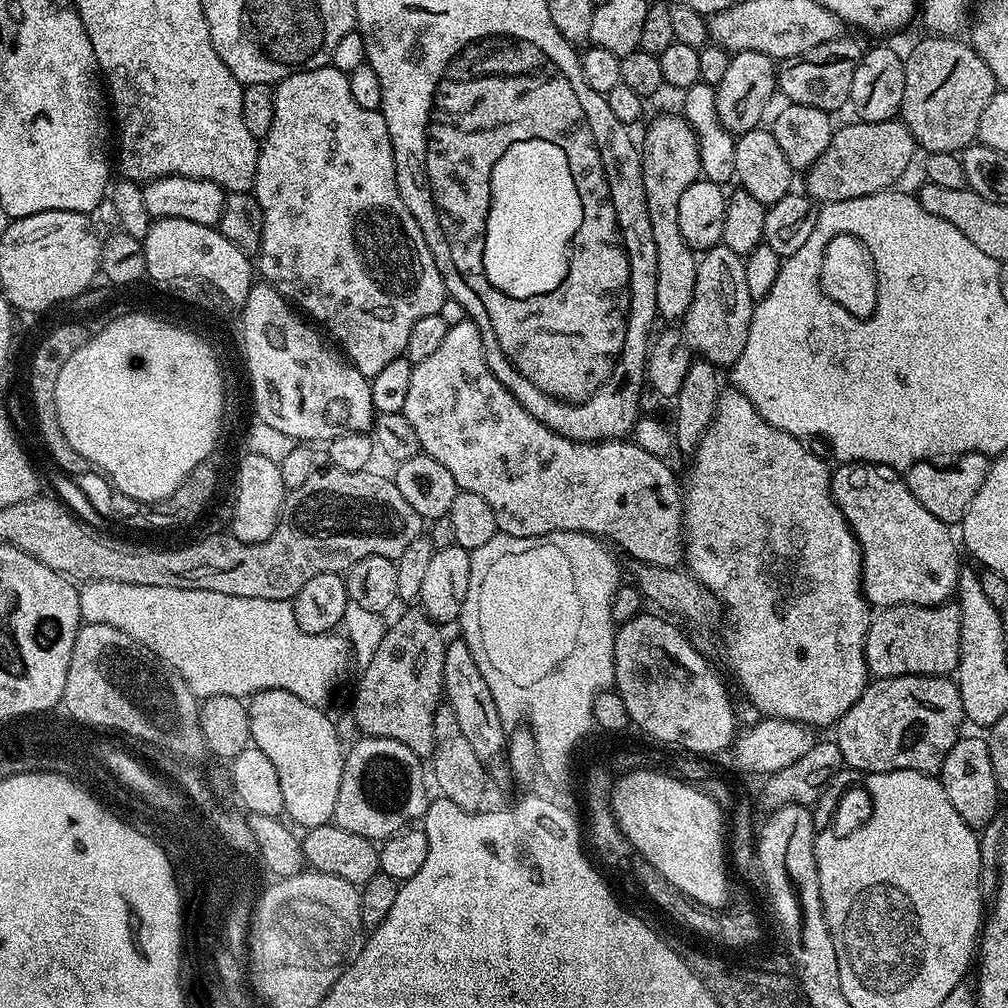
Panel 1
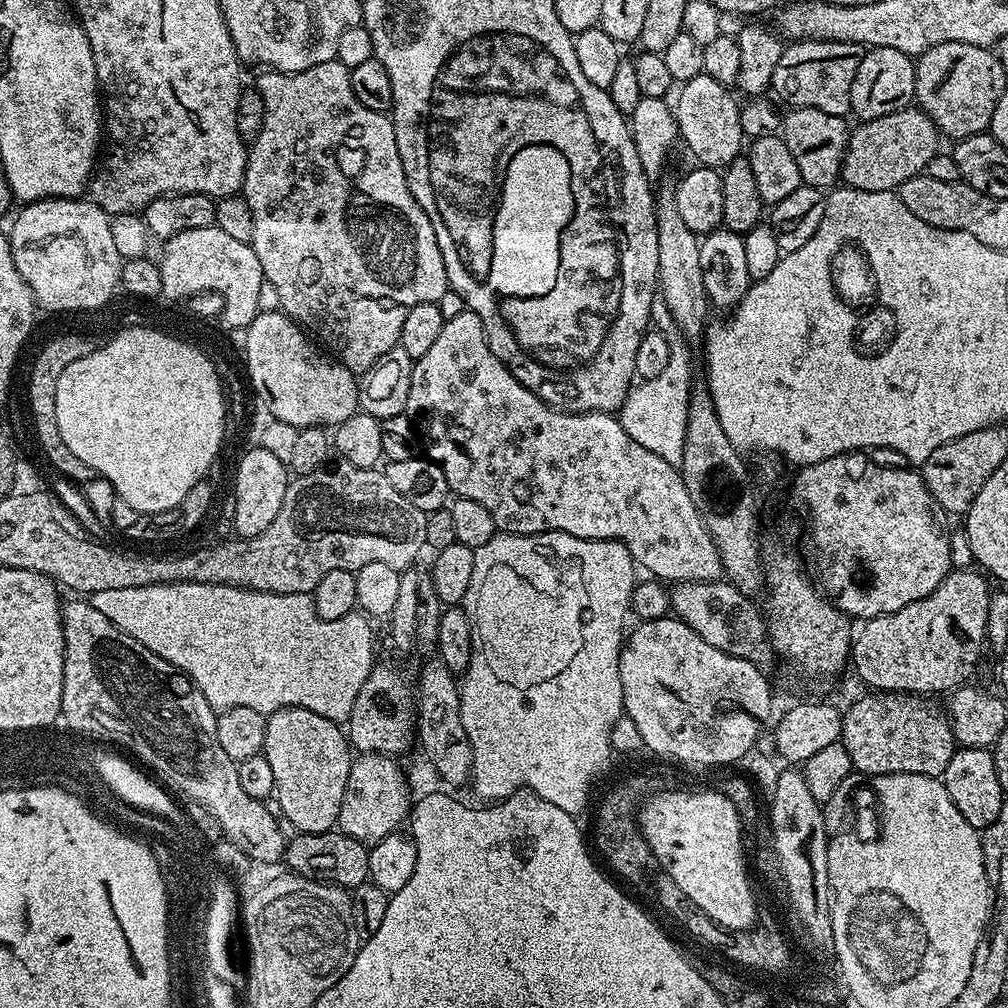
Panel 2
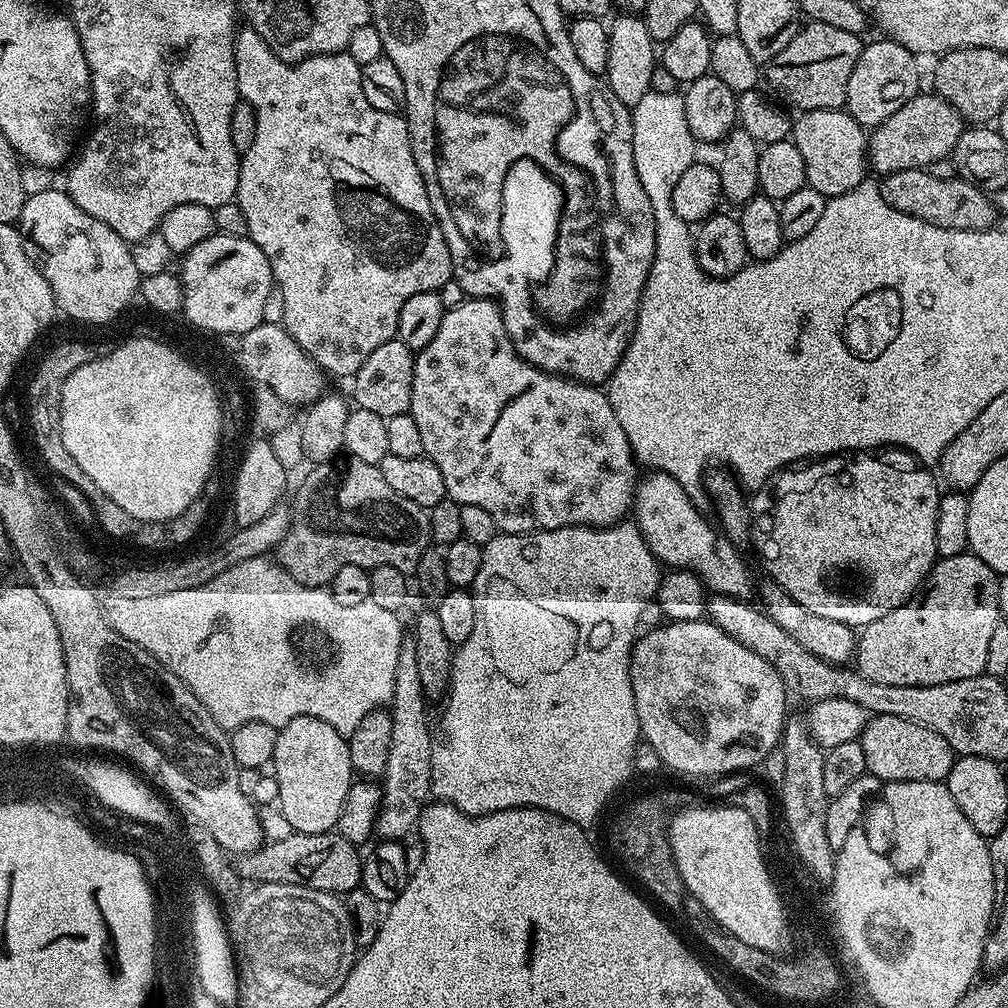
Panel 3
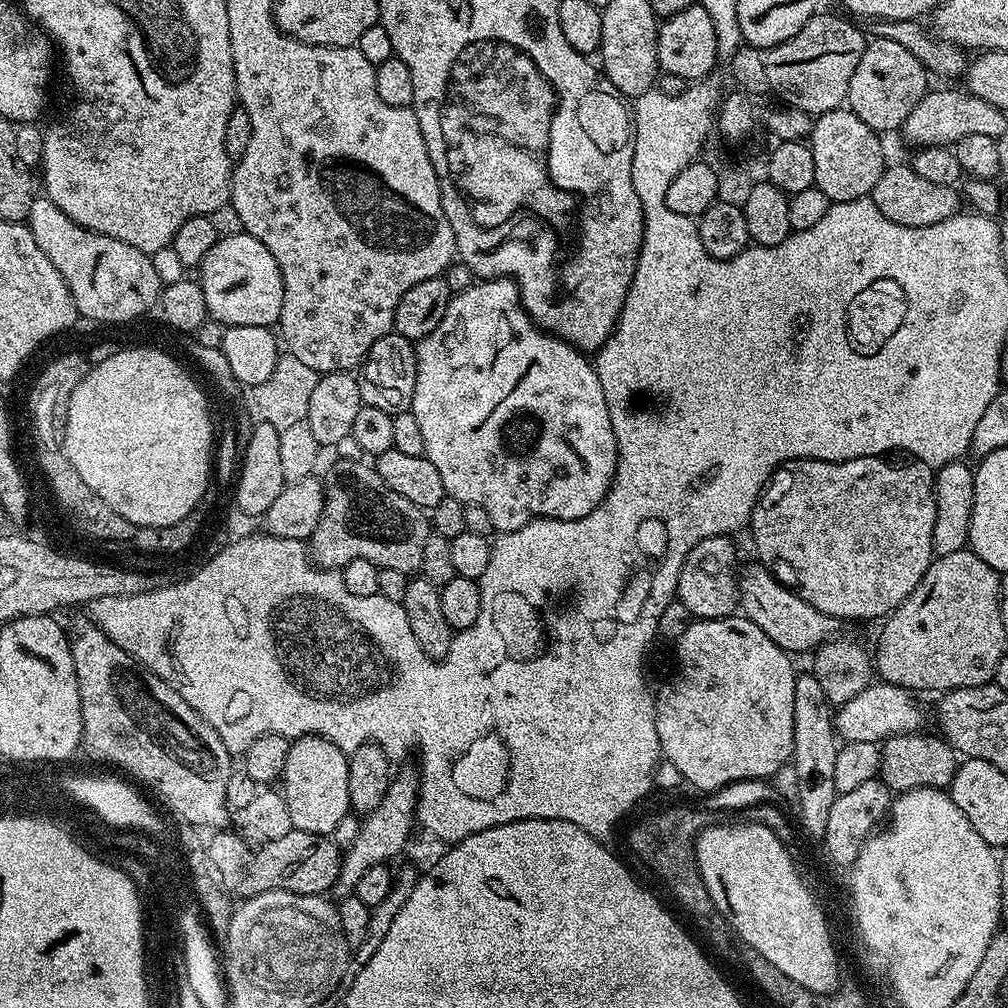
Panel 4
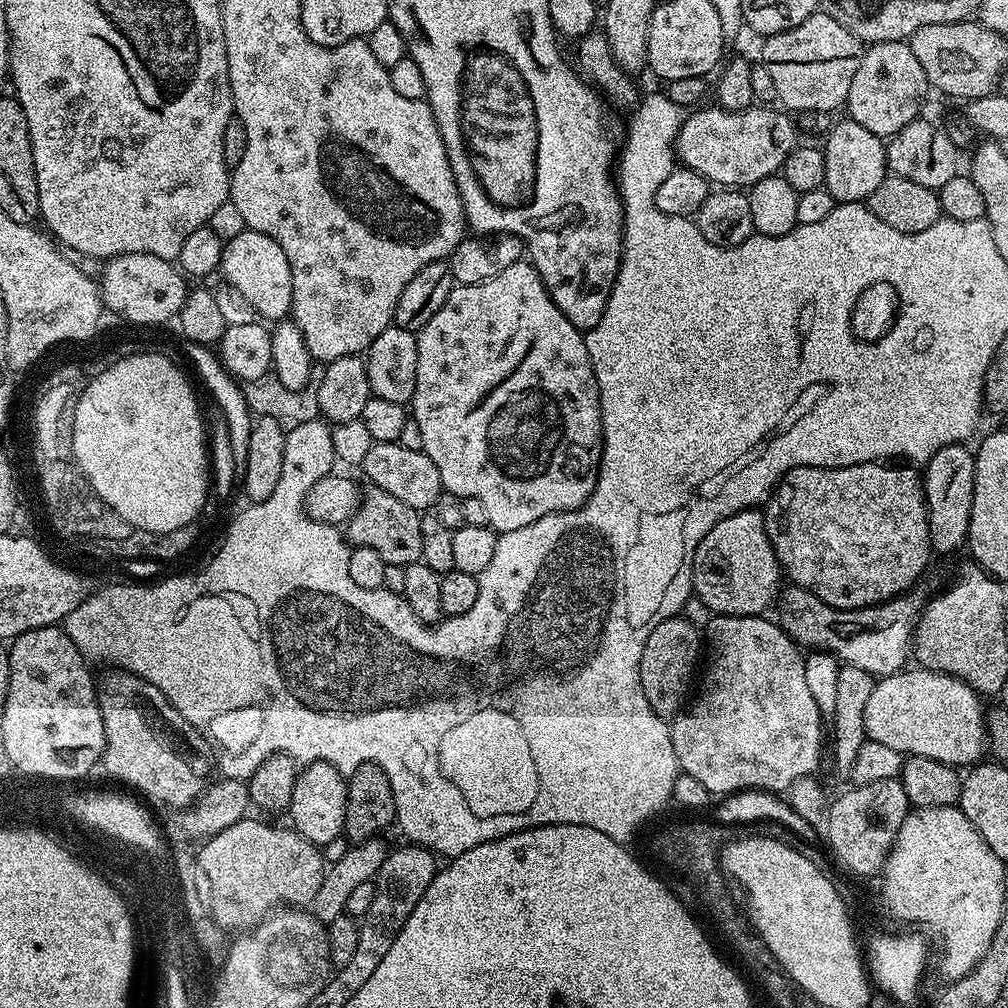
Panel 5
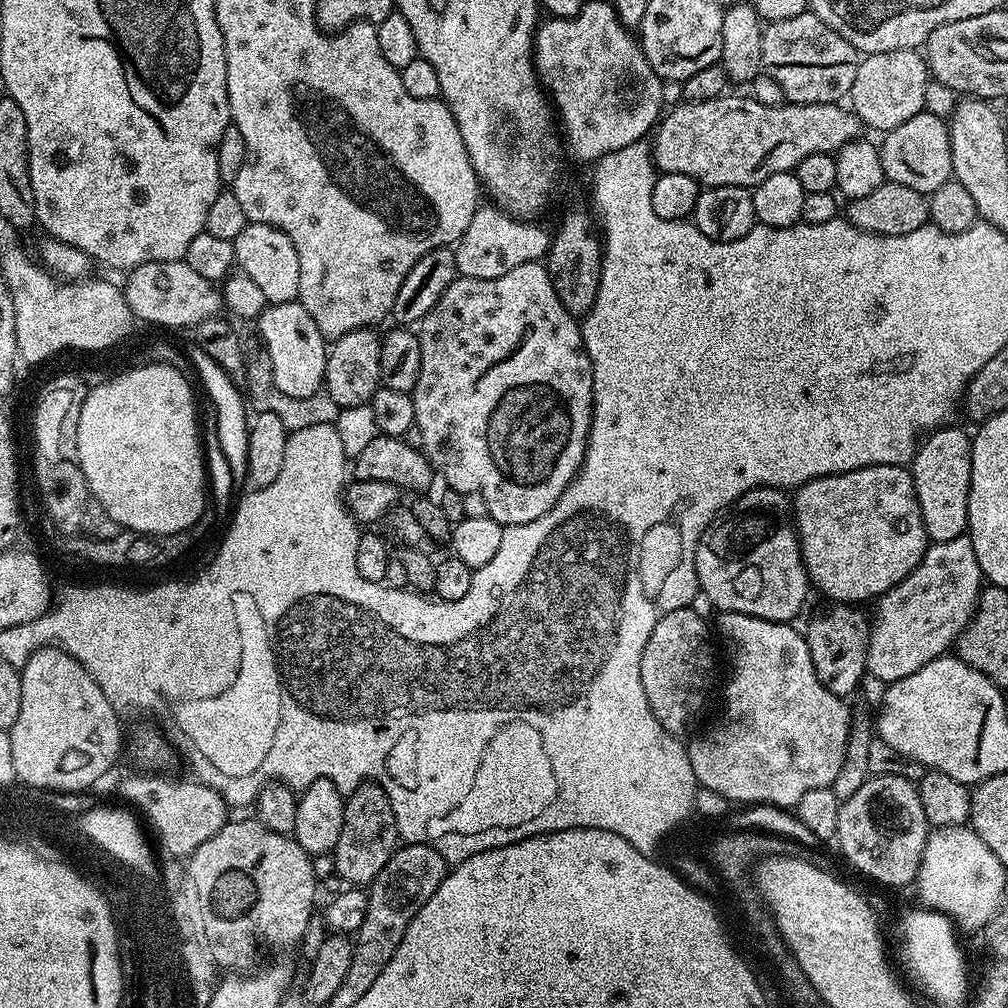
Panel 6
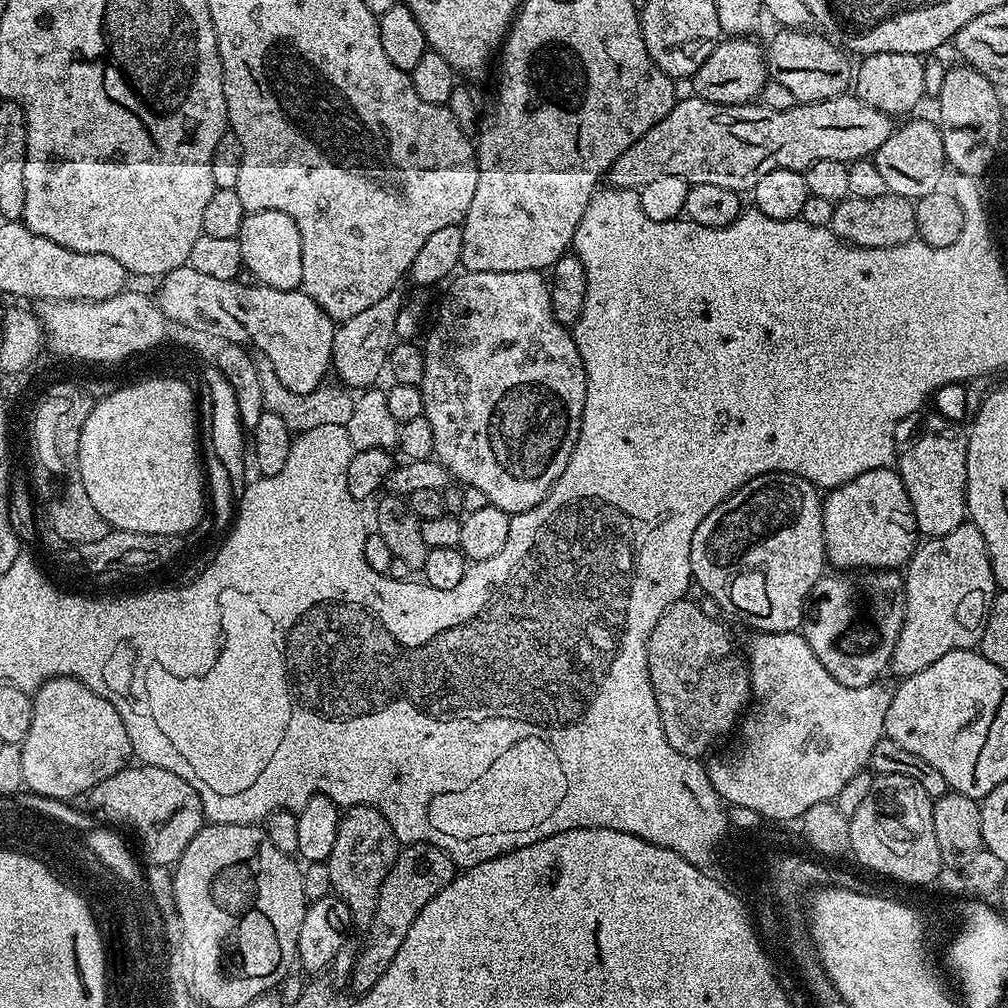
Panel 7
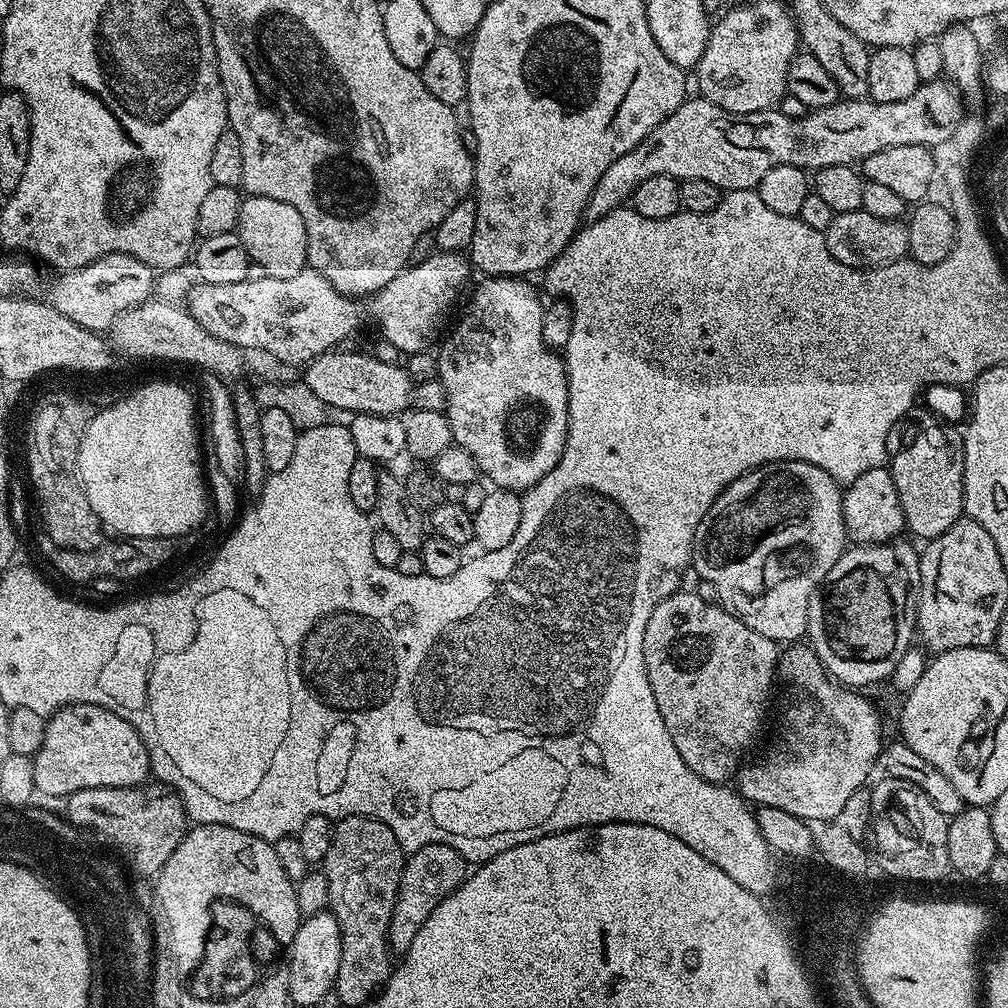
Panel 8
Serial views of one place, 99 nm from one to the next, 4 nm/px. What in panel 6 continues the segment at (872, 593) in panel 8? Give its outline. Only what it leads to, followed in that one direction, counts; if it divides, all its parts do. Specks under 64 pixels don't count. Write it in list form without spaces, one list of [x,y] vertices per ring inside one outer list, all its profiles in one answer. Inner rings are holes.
[[[837,603],[829,612],[814,617],[808,629],[802,632],[822,686],[826,686],[830,694],[841,698],[848,698],[859,686],[860,679],[866,676],[870,620],[867,615],[864,617],[864,610],[860,606]]]

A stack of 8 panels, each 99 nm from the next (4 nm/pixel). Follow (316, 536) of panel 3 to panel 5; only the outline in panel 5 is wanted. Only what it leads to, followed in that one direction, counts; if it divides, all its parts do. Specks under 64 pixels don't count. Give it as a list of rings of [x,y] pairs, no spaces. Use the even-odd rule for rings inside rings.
[[[369,487],[363,493],[360,508],[349,518],[346,525],[346,539],[349,545],[361,548],[370,546],[370,550],[378,550],[388,564],[421,563],[422,526],[421,513],[416,512],[406,502],[386,494],[386,490]]]

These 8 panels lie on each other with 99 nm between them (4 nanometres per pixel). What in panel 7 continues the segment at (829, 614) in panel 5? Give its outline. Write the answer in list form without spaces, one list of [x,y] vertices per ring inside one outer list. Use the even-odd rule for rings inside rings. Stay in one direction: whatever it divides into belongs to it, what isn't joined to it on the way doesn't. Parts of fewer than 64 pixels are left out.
[[[971,522],[960,524],[950,530],[948,536],[934,536],[925,539],[916,549],[916,553],[906,565],[904,576],[904,621],[898,634],[898,640],[892,654],[891,671],[903,678],[918,674],[918,670],[926,670],[942,654],[950,654],[954,650],[975,649],[984,637],[984,628],[988,624],[988,616],[992,612],[992,603],[997,594],[994,570],[990,570],[990,558],[986,550],[986,542],[976,525]]]

